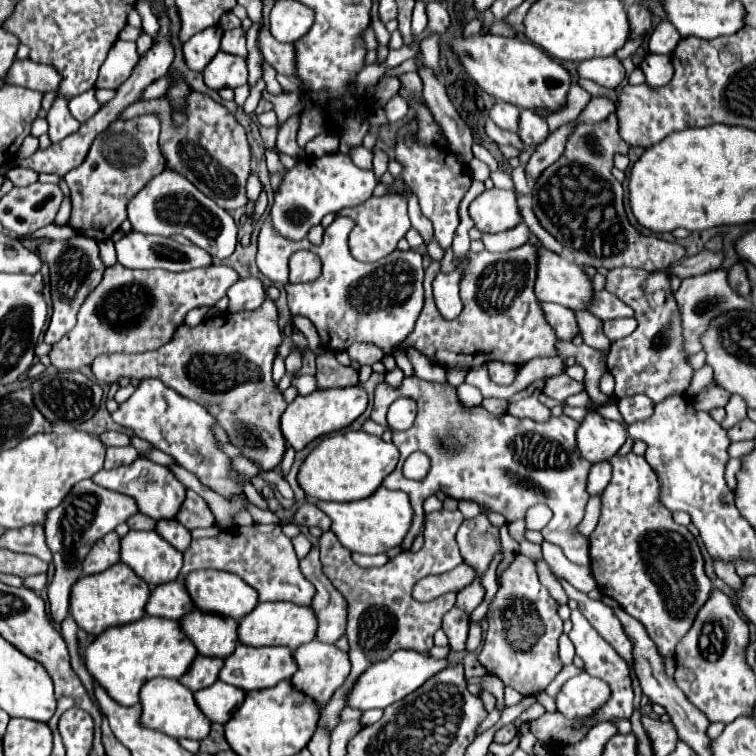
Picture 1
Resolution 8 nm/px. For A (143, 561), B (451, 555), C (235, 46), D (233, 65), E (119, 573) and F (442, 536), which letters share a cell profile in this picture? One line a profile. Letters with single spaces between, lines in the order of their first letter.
A
B F
C
D
E

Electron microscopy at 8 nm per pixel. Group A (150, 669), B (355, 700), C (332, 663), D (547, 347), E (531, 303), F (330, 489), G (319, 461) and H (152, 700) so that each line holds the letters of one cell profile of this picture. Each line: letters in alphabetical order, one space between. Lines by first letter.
A
B
C
D E
F G
H

